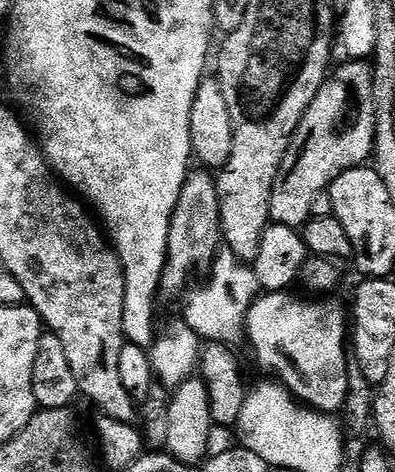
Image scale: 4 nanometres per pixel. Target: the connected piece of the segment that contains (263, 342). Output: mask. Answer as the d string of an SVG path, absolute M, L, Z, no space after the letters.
M271 291L254 299L247 320L247 340L253 346L258 365L270 371L273 374L270 376L276 377L294 399L315 411L337 413L345 406L349 388L351 355L347 350L347 311L337 303L309 299L296 299L293 293L284 291Z

